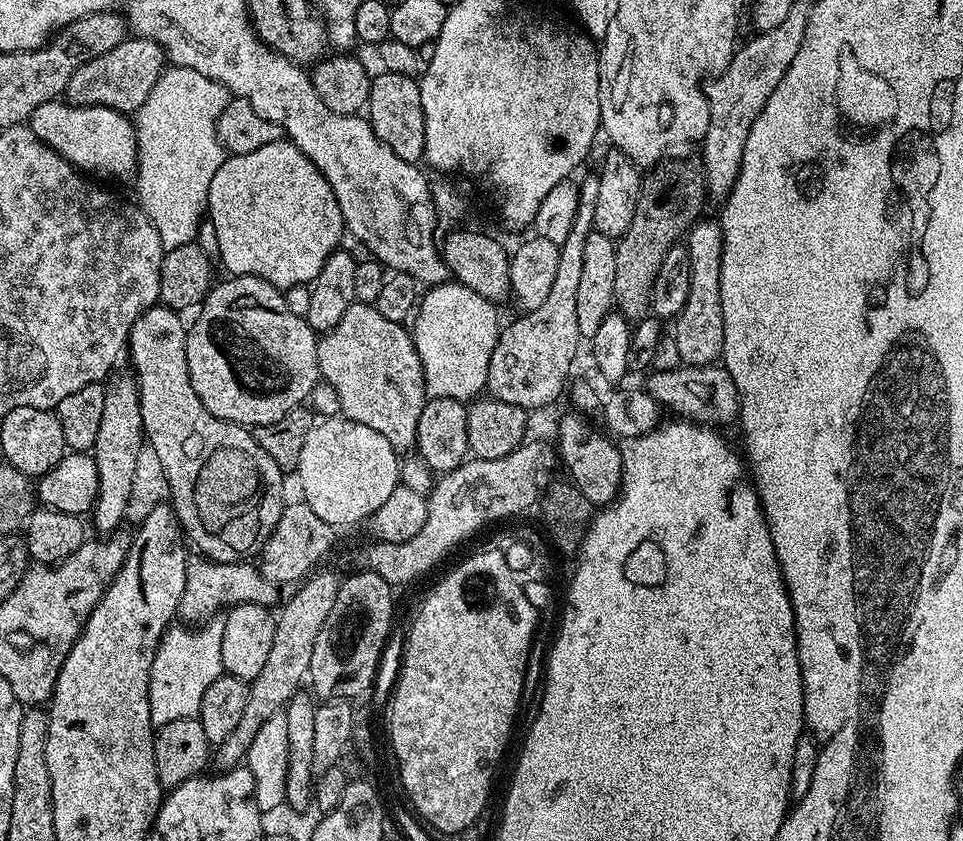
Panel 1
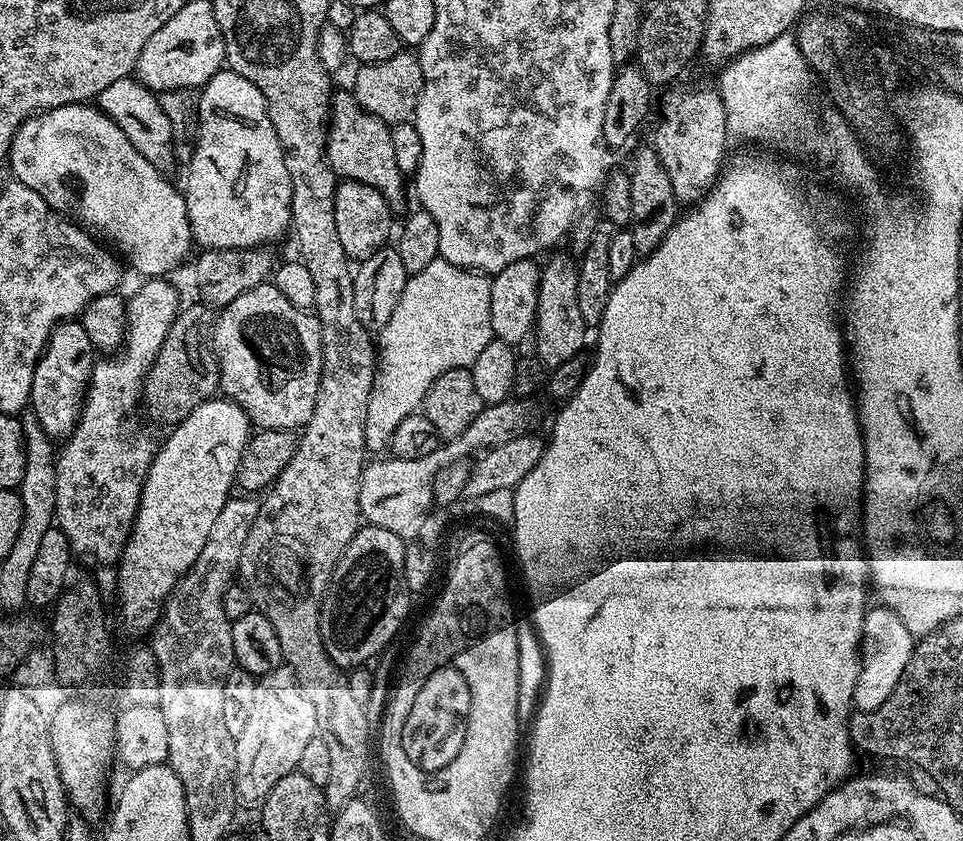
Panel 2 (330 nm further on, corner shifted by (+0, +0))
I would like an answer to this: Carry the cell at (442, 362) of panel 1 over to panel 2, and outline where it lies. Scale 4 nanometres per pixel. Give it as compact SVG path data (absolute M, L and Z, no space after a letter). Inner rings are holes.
M439 258L430 262L426 270L409 275L402 298L398 298L398 306L394 306L394 314L390 314L390 322L386 322L386 326L378 333L376 381L366 414L364 447L369 453L383 453L380 451L383 448L385 451L391 445L394 430L398 430L402 418L413 415L423 405L438 374L446 374L446 370L455 368L471 369L474 358L478 358L478 354L482 354L482 350L486 350L488 343L494 339L490 326L491 285L487 275L473 272L471 268L459 268Z

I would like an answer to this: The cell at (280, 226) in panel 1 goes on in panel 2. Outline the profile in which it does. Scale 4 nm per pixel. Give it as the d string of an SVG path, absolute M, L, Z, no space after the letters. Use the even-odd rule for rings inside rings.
M221 70L199 89L198 95L198 131L192 158L186 164L188 188L183 189L193 241L204 250L271 245L271 240L278 239L284 231L287 233L292 223L292 183L262 90L234 71Z

